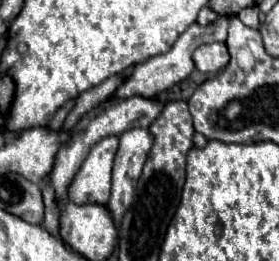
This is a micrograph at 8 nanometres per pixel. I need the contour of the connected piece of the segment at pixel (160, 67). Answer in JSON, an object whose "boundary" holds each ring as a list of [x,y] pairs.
{"boundary":[[[219,17],[217,21],[213,21],[213,23],[209,23],[209,25],[193,23],[185,33],[181,33],[181,35],[177,37],[177,41],[173,43],[173,47],[171,47],[167,53],[161,53],[161,55],[157,55],[157,57],[147,59],[145,63],[135,65],[133,75],[117,89],[119,97],[127,97],[127,93],[147,93],[147,97],[155,97],[159,91],[165,91],[165,89],[169,89],[171,85],[183,81],[183,79],[195,69],[193,51],[195,51],[199,45],[205,45],[205,43],[225,41],[225,39],[227,39],[227,25],[229,25],[227,17]]]}

